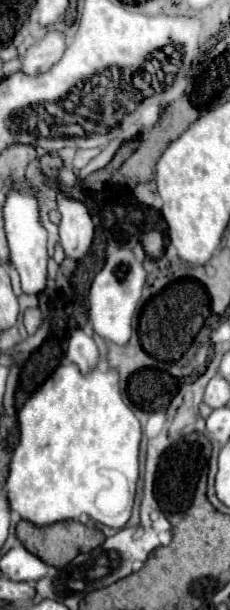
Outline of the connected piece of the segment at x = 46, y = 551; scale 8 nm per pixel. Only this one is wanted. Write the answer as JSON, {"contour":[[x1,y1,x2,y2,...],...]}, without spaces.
{"contour":[[20,520,18,526,16,526,16,538,24,544,24,548,28,548,28,552,32,552,34,556,38,556,48,566,54,566,54,568,64,568,78,554,94,550,104,540,98,530,88,528,86,524,80,524,80,522,72,522,72,520,58,522,58,524,52,524,52,526,42,526,42,528,40,526,34,526,30,522]]}

